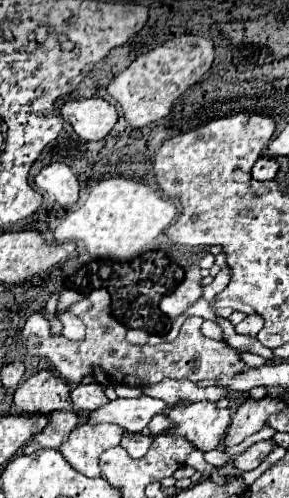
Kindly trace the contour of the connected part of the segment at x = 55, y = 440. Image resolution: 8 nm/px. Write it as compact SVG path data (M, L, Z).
M55 411L49 413L49 423L47 427L33 435L31 441L25 447L25 453L33 453L37 449L59 449L61 443L67 441L69 433L75 429L75 425L79 423L79 415L75 415L73 411Z

